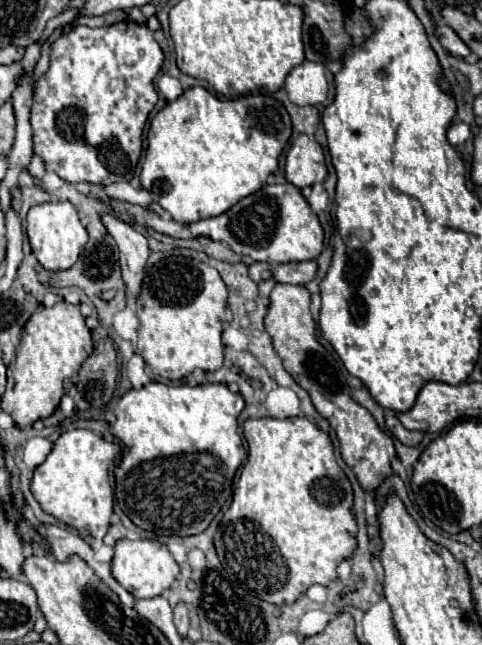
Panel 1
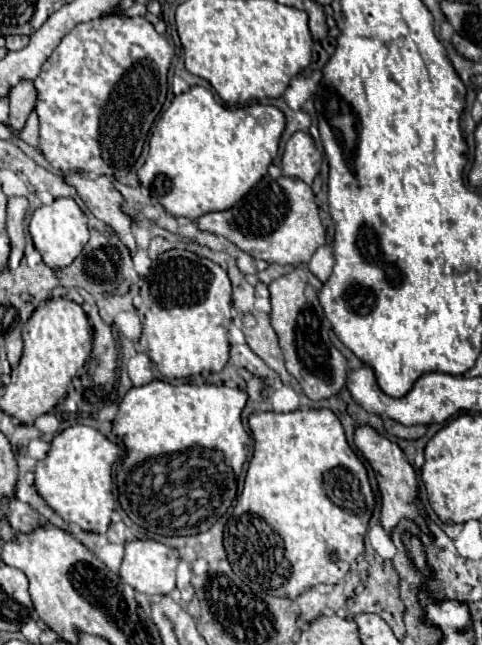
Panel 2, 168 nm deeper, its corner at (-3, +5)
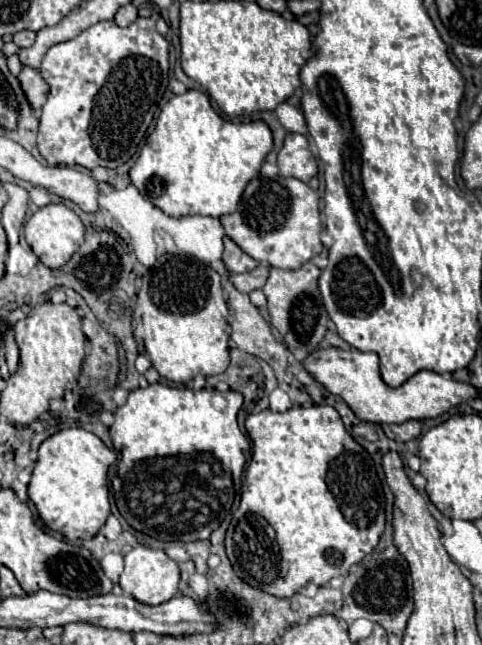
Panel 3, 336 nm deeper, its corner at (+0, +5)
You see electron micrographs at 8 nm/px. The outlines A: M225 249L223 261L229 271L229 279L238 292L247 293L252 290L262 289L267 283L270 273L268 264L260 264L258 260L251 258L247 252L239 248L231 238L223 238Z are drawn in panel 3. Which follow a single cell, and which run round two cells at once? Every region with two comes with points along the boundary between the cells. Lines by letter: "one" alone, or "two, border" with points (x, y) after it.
A: two, border (260, 264), (247, 271), (230, 274)

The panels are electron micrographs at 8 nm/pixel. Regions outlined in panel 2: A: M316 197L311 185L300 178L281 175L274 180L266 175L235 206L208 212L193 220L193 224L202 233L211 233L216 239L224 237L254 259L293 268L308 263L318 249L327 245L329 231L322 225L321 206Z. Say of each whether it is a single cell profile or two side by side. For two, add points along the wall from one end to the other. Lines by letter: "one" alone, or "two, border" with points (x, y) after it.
A: one

